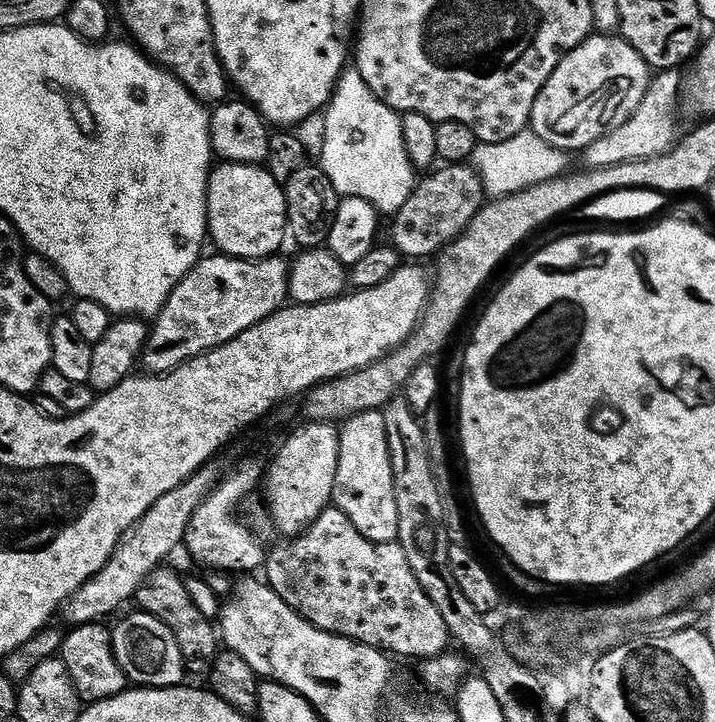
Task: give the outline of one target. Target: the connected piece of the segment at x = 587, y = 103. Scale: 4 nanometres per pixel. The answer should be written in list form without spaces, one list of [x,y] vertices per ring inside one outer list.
[[[593,34],[582,41],[570,54],[566,54],[566,58],[562,58],[554,74],[550,74],[546,86],[542,86],[534,102],[530,130],[538,138],[542,138],[542,142],[561,148],[569,154],[587,150],[595,140],[601,140],[614,128],[621,128],[628,117],[636,113],[638,106],[642,106],[642,98],[646,98],[652,78],[653,73],[648,64],[627,40],[616,34],[613,36]]]

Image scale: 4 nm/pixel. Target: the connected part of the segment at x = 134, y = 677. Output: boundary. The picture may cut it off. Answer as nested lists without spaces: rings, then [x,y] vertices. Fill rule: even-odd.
[[[151,611],[121,615],[116,625],[111,625],[112,645],[118,658],[118,666],[127,674],[133,685],[141,688],[178,688],[185,683],[186,665],[182,650],[178,650],[178,638]]]

